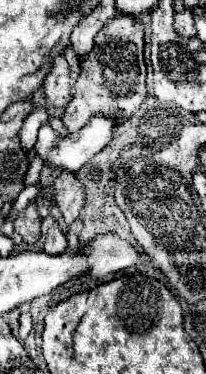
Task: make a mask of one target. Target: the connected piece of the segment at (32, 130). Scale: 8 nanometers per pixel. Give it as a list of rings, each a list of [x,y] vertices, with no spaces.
[[[38,107],[24,119],[24,125],[22,125],[22,129],[20,129],[20,145],[22,145],[22,149],[30,151],[30,149],[34,147],[38,129],[40,129],[40,125],[46,123],[46,121],[48,121],[46,109],[38,109]]]

